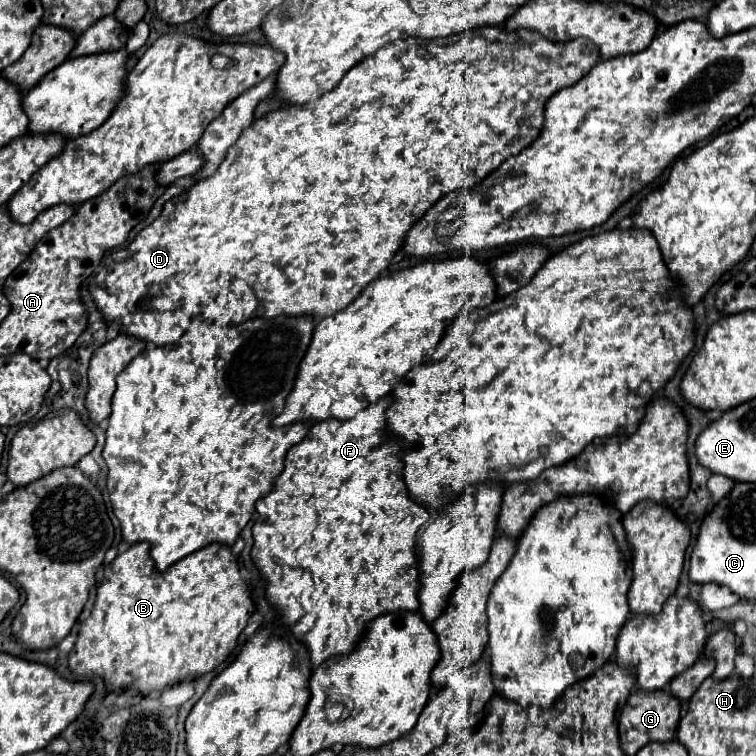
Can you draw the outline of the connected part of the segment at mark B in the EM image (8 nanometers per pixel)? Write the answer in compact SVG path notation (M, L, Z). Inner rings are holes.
M134 543L130 545L124 553L120 553L110 565L104 567L104 579L98 587L98 595L96 595L96 603L94 609L90 613L90 617L82 623L82 629L78 633L78 641L70 653L70 669L76 675L84 675L84 677L92 677L92 675L100 675L108 687L108 691L118 691L118 689L138 689L140 693L158 693L164 691L166 685L174 685L180 683L184 679L196 679L212 669L216 669L236 647L236 639L238 635L244 631L244 627L248 625L248 619L254 613L254 603L252 597L248 593L248 585L244 583L242 575L240 575L240 567L238 567L238 557L232 555L232 547L230 545L222 545L222 543L210 543L194 553L190 553L188 557L176 561L174 565L170 565L166 571L158 571L152 565L152 557L150 557L150 543Z

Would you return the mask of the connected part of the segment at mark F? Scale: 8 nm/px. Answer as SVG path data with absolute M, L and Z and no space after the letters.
M386 395L382 399L378 399L376 403L368 405L366 409L362 409L356 417L340 421L340 419L324 419L318 421L310 433L296 445L292 445L286 453L286 465L284 471L276 477L276 483L272 487L272 491L258 499L256 503L256 511L258 511L258 519L252 527L254 533L254 549L252 549L252 559L256 563L256 567L260 569L260 573L264 575L264 579L268 581L268 589L266 589L266 597L268 601L278 609L282 623L286 623L286 629L300 639L312 659L312 669L320 663L324 663L330 655L336 653L348 653L350 649L354 649L356 641L360 641L364 629L368 627L368 623L384 613L392 613L392 611L416 611L418 609L418 589L420 589L420 569L418 569L418 549L416 549L416 531L430 519L428 509L414 501L408 495L408 487L404 483L404 465L402 465L402 445L396 439L396 435L388 433L386 435L386 415L384 411L392 405L392 397Z

